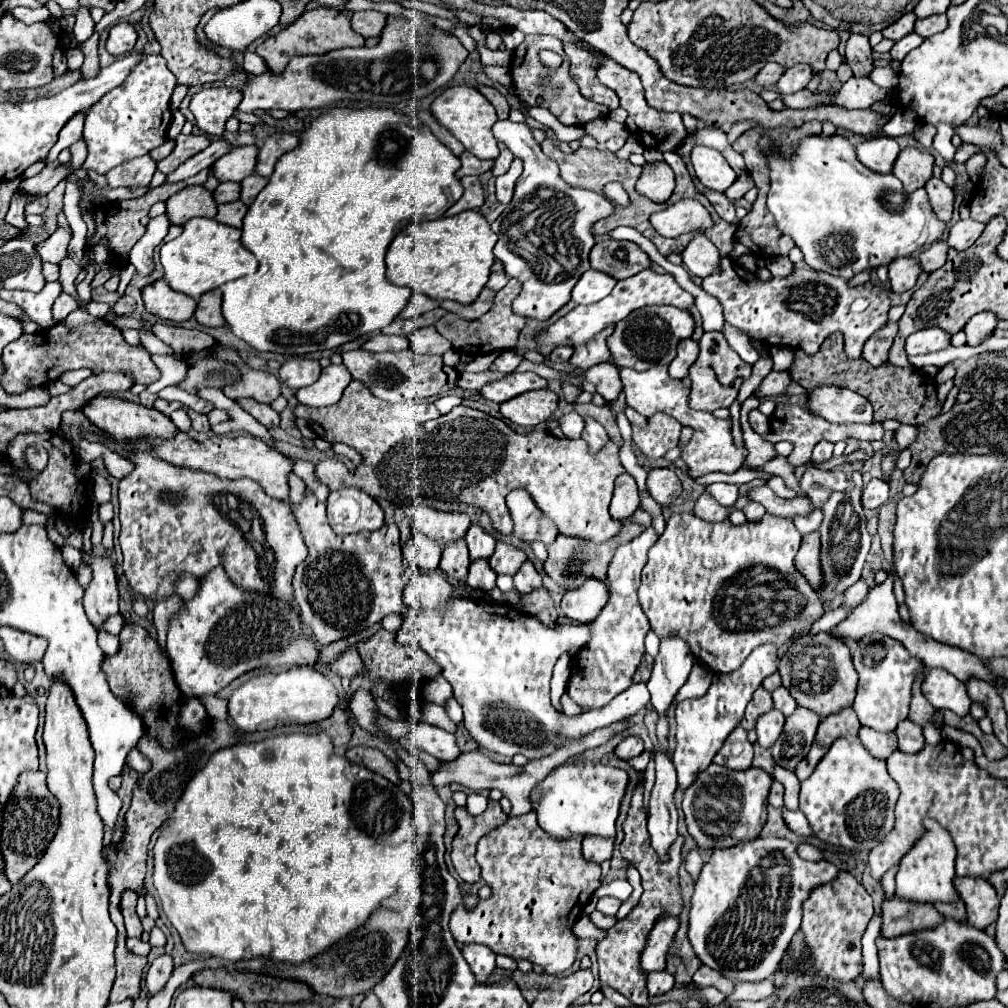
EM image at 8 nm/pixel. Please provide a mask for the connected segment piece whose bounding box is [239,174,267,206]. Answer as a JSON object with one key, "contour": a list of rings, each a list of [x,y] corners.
{"contour":[[[253,174],[253,176],[247,176],[245,180],[241,180],[241,202],[243,204],[251,204],[253,200],[255,200],[255,196],[257,196],[257,192],[261,192],[261,188],[267,184],[267,180],[263,178],[263,176],[257,176],[257,174]]]}

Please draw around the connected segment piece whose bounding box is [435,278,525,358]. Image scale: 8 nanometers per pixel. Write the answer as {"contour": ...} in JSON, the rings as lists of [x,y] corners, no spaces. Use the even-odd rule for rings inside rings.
{"contour":[[[511,278],[509,284],[497,292],[491,310],[487,314],[483,314],[481,318],[467,322],[463,318],[457,318],[455,314],[445,314],[441,320],[437,320],[435,328],[437,328],[437,332],[443,338],[447,338],[453,344],[453,348],[457,352],[469,354],[471,358],[481,356],[481,354],[489,354],[489,352],[509,350],[509,348],[513,348],[517,344],[517,336],[519,336],[521,328],[525,326],[525,318],[513,316],[513,310],[511,310],[511,302],[517,296],[517,292],[521,292],[521,282],[515,280],[515,278]]]}

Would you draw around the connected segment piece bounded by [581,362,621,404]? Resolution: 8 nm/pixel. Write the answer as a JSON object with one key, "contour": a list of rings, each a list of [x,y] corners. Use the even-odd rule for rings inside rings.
{"contour":[[[603,362],[603,364],[597,364],[593,368],[589,368],[581,380],[589,380],[597,394],[603,396],[603,400],[609,404],[613,402],[619,392],[621,392],[621,378],[619,378],[619,368],[611,362]]]}

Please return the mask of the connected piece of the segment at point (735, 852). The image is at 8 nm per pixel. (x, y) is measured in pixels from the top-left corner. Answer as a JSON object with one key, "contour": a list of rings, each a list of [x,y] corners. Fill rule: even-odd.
{"contour":[[[755,838],[753,842],[741,842],[733,848],[727,848],[727,850],[713,850],[709,862],[703,866],[701,870],[701,876],[695,884],[695,894],[691,898],[691,912],[689,912],[689,940],[693,944],[693,950],[697,952],[699,960],[721,972],[725,978],[729,980],[735,980],[735,982],[761,982],[761,980],[767,980],[775,974],[775,970],[779,968],[781,964],[781,958],[783,958],[783,952],[787,950],[793,934],[799,930],[801,926],[801,910],[803,910],[803,902],[809,898],[811,890],[815,890],[817,886],[823,886],[823,884],[829,884],[837,878],[839,874],[839,868],[833,866],[831,862],[807,862],[803,860],[799,854],[797,854],[797,844],[789,842],[789,840],[781,840],[781,838]]]}

